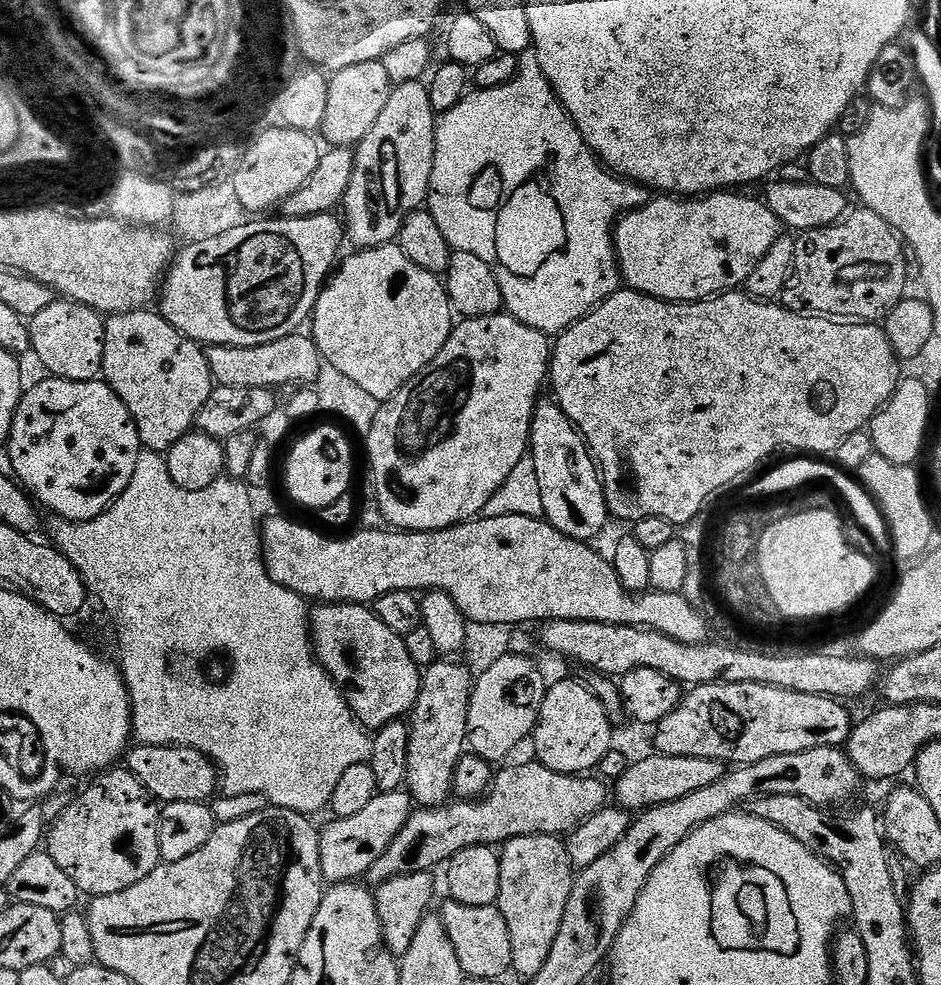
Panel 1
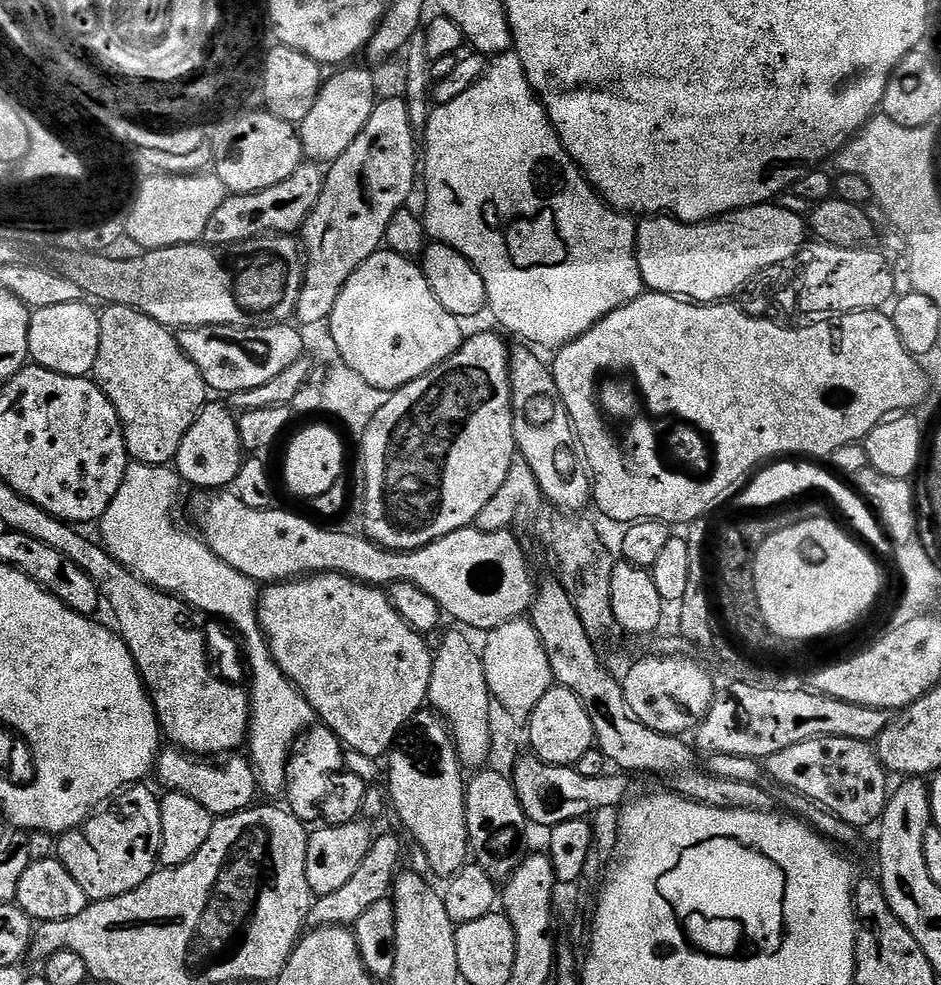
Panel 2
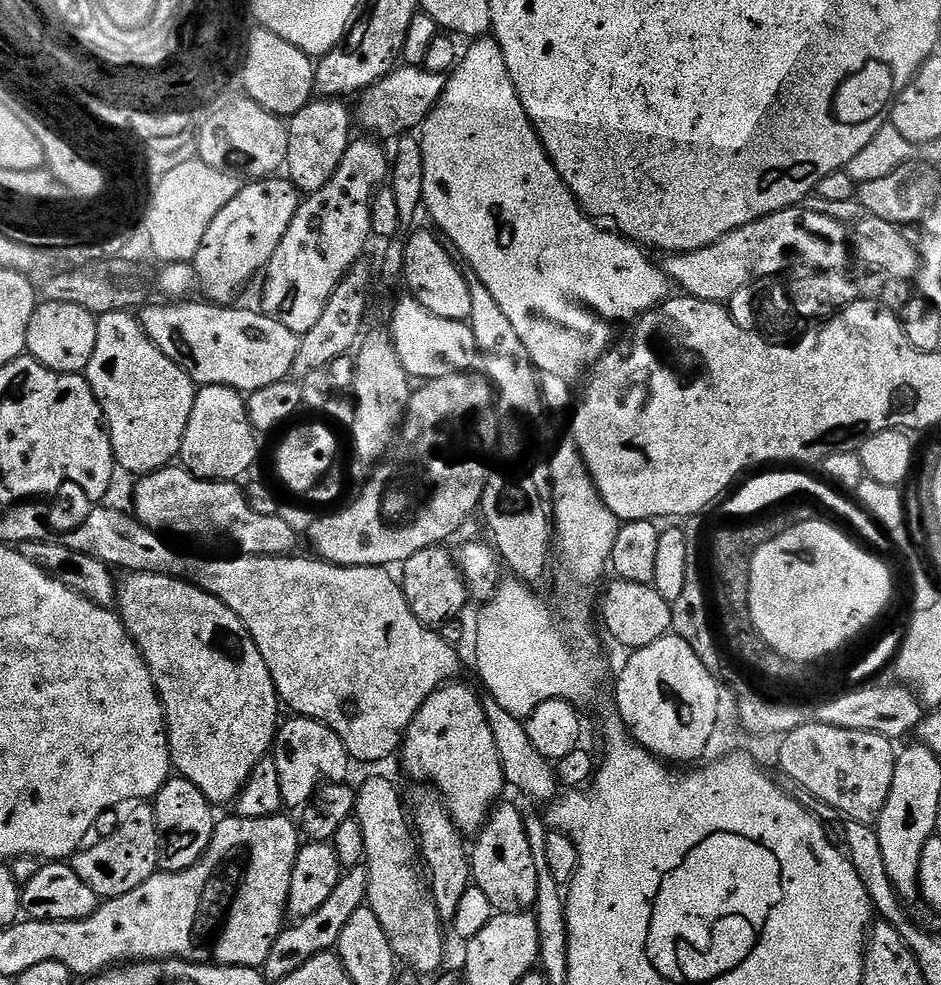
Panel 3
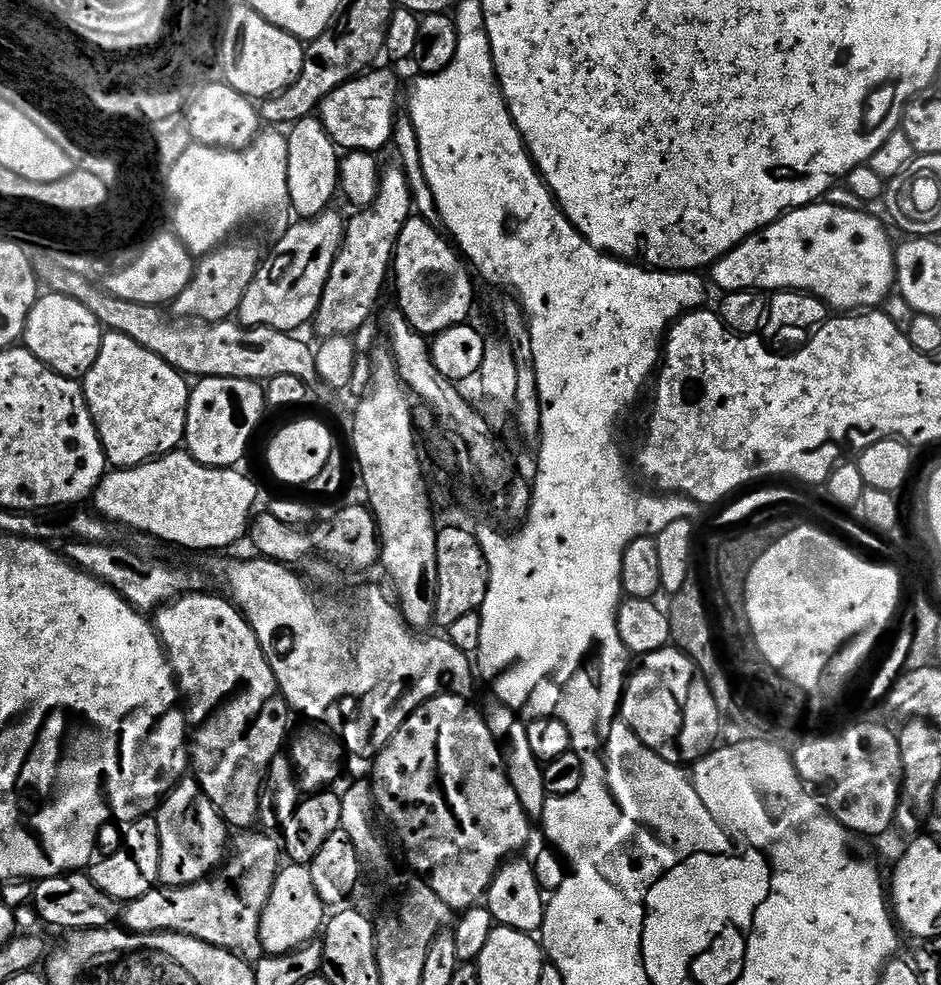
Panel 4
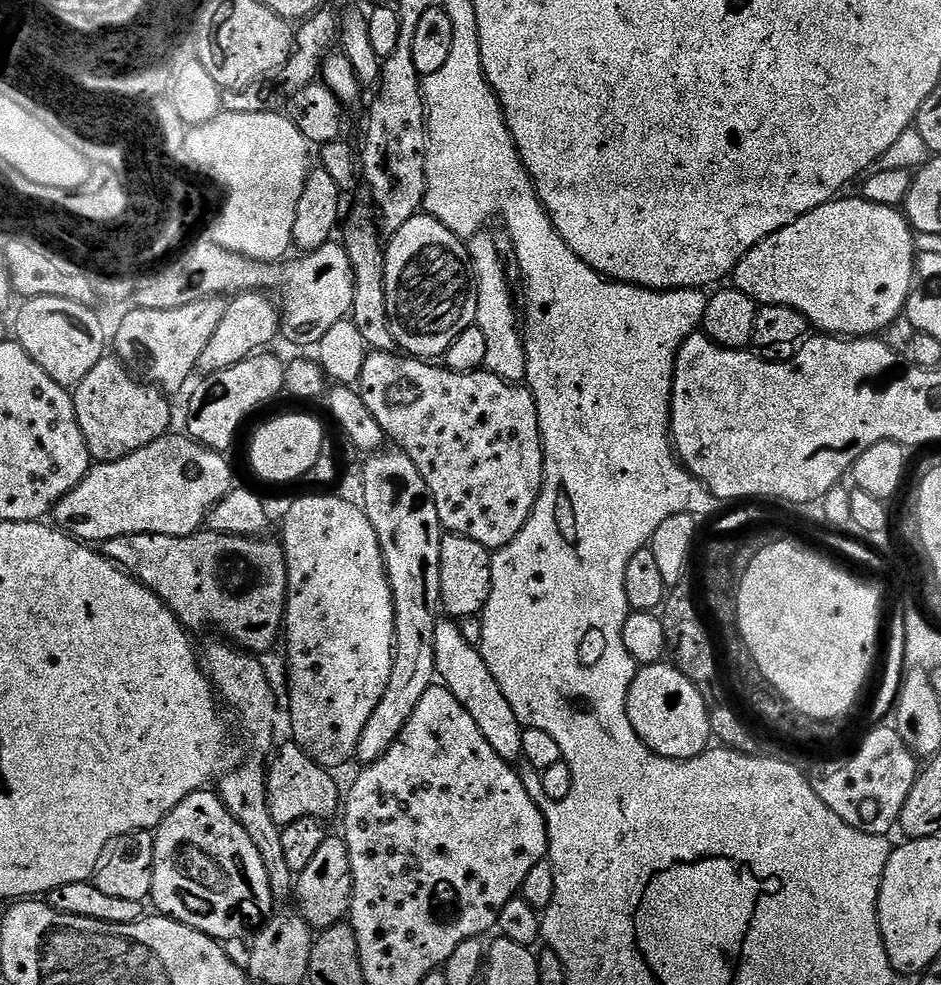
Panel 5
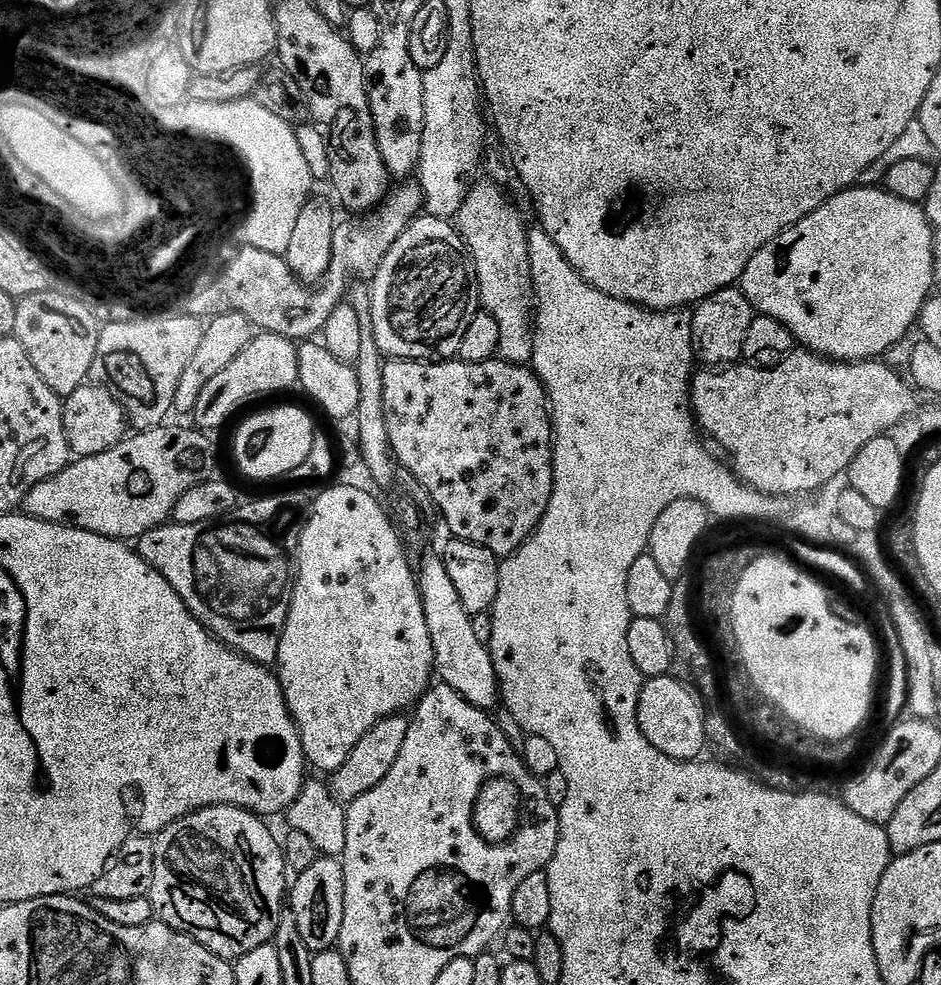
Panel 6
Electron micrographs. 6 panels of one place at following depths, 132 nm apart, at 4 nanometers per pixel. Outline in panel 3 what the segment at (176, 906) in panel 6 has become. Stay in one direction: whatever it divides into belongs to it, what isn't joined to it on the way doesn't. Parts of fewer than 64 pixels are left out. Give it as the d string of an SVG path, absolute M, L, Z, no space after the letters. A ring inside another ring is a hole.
M172 778L154 798L154 807L156 828L162 841L159 867L166 872L186 870L212 843L212 831L218 823L217 817L212 817L213 805L197 788L193 788L190 780Z

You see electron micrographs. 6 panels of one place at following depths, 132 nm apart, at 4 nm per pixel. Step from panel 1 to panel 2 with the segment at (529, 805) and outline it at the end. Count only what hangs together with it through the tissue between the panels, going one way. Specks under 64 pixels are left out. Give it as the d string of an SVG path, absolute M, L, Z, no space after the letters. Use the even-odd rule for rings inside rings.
M377 835L372 841L370 850L366 850L366 858L362 858L362 866L346 881L346 886L334 890L334 894L326 894L313 899L312 909L308 915L307 927L326 928L329 926L352 926L363 912L374 902L389 899L392 885L395 884L400 865L400 840L396 836Z

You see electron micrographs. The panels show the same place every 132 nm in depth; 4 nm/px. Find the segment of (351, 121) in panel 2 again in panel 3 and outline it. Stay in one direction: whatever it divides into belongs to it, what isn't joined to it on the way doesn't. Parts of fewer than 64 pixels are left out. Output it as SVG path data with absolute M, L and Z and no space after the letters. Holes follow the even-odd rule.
M316 98L305 108L294 113L287 121L286 176L300 189L301 193L311 194L322 190L322 186L330 182L330 178L336 172L336 167L346 154L350 143L350 135L348 136L350 108L344 104L347 103L336 98Z

